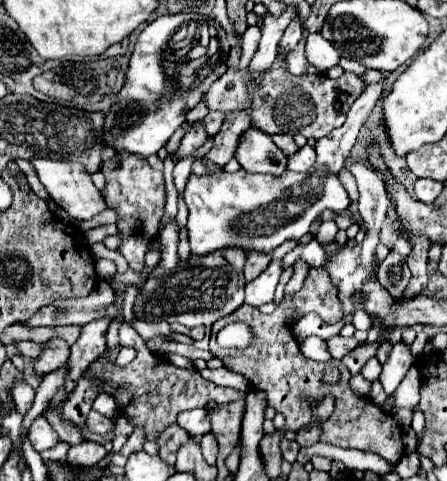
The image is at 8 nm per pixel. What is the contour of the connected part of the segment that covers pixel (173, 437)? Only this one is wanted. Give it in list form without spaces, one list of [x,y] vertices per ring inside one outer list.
[[[170,425],[168,429],[164,429],[164,433],[156,439],[158,445],[160,445],[160,459],[168,465],[174,465],[176,463],[176,453],[178,449],[190,439],[190,435],[180,429],[178,425]]]

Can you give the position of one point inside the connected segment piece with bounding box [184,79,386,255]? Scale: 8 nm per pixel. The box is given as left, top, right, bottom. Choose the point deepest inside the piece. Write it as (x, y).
(257, 213)

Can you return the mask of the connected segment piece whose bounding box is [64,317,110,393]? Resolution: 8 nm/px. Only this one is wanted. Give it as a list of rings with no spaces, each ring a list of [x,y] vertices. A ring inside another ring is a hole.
[[[102,317],[82,325],[78,341],[70,347],[70,371],[64,383],[64,391],[72,393],[76,381],[82,373],[106,351],[106,329],[110,325],[110,317]]]

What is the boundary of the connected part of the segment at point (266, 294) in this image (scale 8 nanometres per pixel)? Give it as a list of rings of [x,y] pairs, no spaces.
[[[272,259],[268,269],[260,273],[254,281],[246,283],[246,301],[248,305],[260,307],[264,303],[270,303],[274,299],[274,289],[282,273],[282,259]]]

